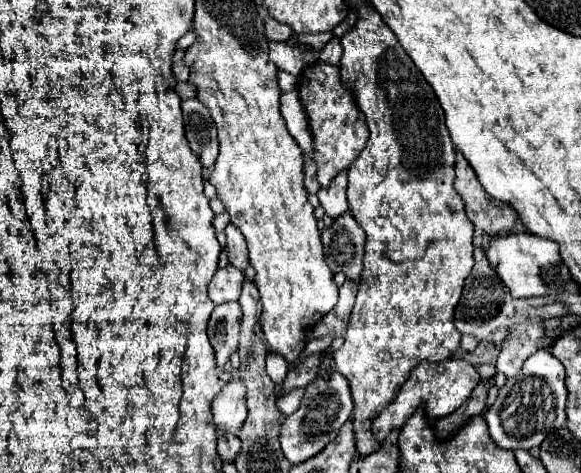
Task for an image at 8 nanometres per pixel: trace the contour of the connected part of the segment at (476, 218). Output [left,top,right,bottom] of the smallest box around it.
[454,152,518,236]

